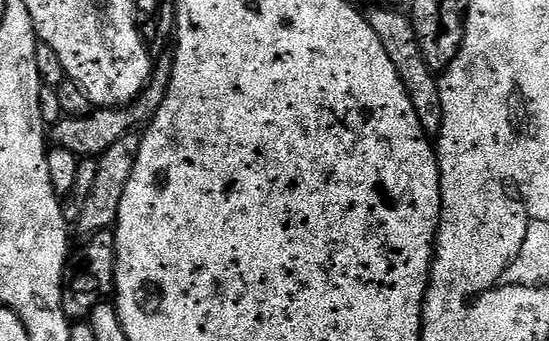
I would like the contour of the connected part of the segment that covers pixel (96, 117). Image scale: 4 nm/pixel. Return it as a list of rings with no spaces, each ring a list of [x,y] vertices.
[[[171,54],[155,60],[152,77],[145,85],[144,92],[128,106],[119,109],[93,109],[86,115],[61,118],[61,123],[53,131],[51,128],[51,142],[57,147],[65,147],[77,157],[98,157],[102,153],[106,153],[106,149],[110,149],[110,145],[114,145],[114,141],[122,141],[122,137],[147,128],[158,113],[158,109],[162,109],[162,101],[166,101],[166,93],[172,80],[172,61]]]

